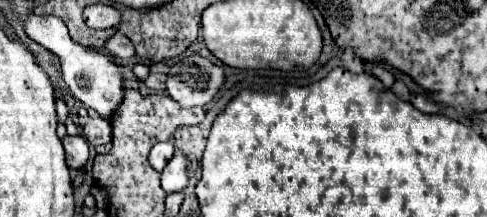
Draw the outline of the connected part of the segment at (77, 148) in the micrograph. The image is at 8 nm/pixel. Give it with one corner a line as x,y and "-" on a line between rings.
66,136
64,138
64,150
66,150
66,164
68,168
82,170
88,162
88,144
82,136

